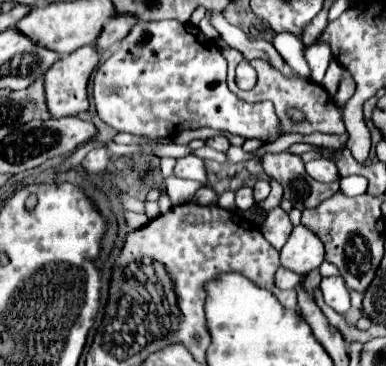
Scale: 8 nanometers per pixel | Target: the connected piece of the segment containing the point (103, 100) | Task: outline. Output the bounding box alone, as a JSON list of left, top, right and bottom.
[92,22,282,142]

